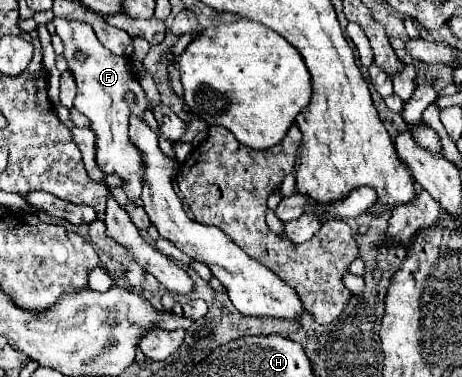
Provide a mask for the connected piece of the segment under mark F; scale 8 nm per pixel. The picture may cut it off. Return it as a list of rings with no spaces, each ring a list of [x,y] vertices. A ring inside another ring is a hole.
[[[55,17],[53,25],[57,29],[57,35],[65,43],[65,59],[69,65],[69,71],[75,77],[77,83],[77,97],[75,97],[75,109],[81,111],[91,119],[91,129],[97,135],[97,163],[103,169],[103,173],[115,173],[127,181],[125,193],[129,199],[133,199],[135,205],[141,205],[139,193],[141,193],[141,177],[143,177],[143,165],[141,165],[141,155],[137,147],[129,141],[129,117],[137,115],[143,117],[147,109],[147,95],[139,81],[133,75],[133,61],[129,57],[119,57],[113,55],[109,49],[101,45],[101,41],[95,37],[95,31],[91,25],[81,23],[81,21],[71,21],[65,17]],[[75,51],[83,51],[87,55],[85,63],[75,61]],[[125,91],[133,91],[137,95],[137,103],[129,107],[123,101]]]

